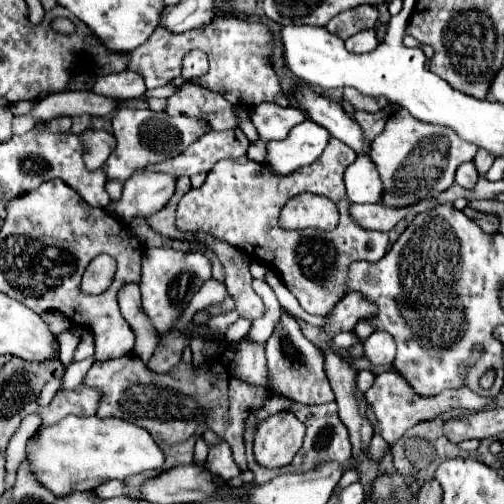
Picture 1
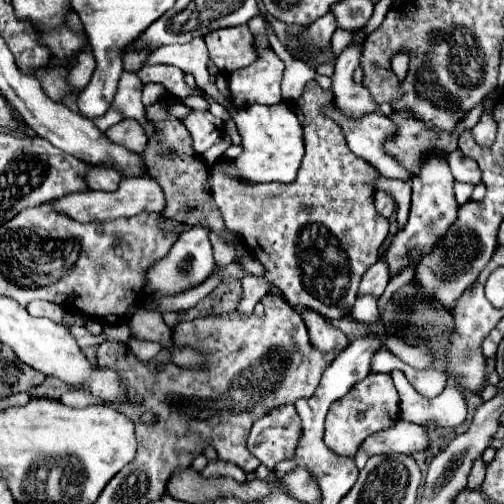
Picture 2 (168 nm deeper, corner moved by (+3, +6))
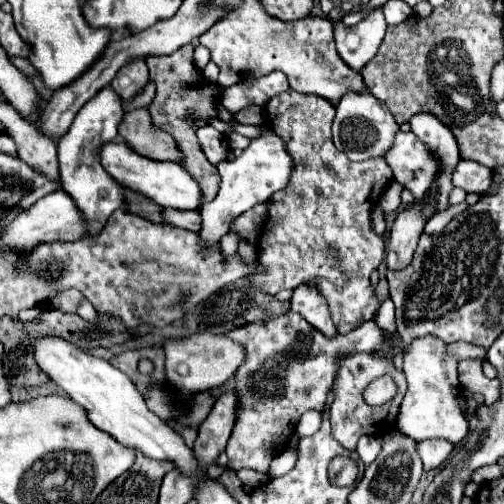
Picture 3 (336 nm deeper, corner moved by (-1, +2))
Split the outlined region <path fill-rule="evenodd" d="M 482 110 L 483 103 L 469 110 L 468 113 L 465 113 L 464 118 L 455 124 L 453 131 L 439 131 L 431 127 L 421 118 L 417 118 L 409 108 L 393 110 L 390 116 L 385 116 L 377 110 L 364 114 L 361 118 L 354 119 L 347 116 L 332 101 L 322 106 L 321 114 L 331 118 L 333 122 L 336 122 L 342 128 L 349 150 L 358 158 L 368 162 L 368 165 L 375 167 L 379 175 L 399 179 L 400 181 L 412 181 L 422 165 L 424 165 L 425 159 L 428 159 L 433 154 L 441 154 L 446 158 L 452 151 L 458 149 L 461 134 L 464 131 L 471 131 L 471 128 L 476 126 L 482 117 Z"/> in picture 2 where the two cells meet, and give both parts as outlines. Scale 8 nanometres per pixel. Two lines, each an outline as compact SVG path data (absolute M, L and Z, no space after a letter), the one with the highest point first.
M333 101L322 106L321 114L331 118L333 122L336 122L336 124L342 128L344 139L346 140L349 150L358 158L362 158L364 161L368 162L368 165L375 167L379 175L386 178L399 179L400 181L409 181L408 170L401 166L396 159L386 154L383 149L384 139L387 139L387 137L396 130L396 127L388 116L381 114L377 110L369 114L364 114L361 118L354 119L347 116Z
M483 103L469 110L468 113L465 113L464 118L460 119L458 123L455 124L453 131L439 131L431 127L431 125L428 125L421 118L417 118L414 112L409 110L409 108L393 110L388 118L390 118L396 130L393 131L387 139L384 139L384 152L396 159L401 166L408 170L409 181L412 181L415 175L418 174L418 171L420 171L422 165L424 165L425 159L428 159L428 157L431 157L433 154L441 154L446 158L452 151L458 149L458 142L461 134L463 134L464 131L471 131L471 128L476 126L477 122L480 121L482 117L482 110Z

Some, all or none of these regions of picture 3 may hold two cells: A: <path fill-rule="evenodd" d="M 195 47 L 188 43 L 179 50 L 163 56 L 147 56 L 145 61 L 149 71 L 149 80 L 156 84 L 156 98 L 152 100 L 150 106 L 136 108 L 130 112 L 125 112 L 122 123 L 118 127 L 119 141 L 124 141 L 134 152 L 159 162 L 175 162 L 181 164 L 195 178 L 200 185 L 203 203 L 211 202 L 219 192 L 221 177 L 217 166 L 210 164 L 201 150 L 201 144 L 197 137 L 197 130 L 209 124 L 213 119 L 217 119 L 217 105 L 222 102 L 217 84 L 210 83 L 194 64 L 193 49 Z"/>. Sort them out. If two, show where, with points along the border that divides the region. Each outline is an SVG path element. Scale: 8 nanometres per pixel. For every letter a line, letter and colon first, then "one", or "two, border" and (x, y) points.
A: two, border (148, 107), (151, 123), (169, 133), (183, 151), (183, 164)

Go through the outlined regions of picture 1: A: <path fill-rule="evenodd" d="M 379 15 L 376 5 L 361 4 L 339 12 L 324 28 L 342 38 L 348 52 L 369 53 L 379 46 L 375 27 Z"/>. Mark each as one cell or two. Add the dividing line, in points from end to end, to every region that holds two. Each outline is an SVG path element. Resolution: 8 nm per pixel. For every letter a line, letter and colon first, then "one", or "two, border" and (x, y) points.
A: two, border (375, 29), (369, 28), (358, 31), (344, 41)

